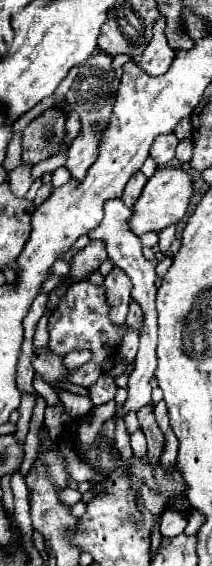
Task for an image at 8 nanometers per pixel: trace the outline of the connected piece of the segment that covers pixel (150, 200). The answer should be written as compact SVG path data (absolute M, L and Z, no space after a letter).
M157 168L155 174L149 178L149 182L143 188L141 198L137 200L137 204L133 206L133 216L131 216L131 230L141 236L143 232L149 230L163 230L169 224L177 224L191 202L193 196L193 180L189 178L189 174L181 168Z

